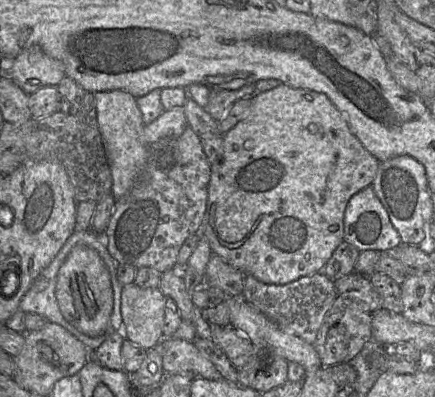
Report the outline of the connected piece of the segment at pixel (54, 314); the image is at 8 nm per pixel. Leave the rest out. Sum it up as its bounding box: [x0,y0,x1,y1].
[19,229,108,352]

